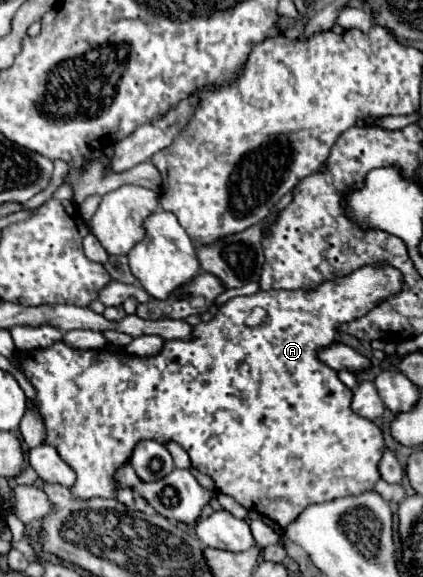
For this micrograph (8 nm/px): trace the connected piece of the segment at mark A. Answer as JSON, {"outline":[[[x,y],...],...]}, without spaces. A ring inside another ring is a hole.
{"outline":[[[365,264],[357,270],[353,270],[351,274],[345,276],[335,276],[331,280],[323,280],[317,288],[309,288],[309,290],[259,290],[251,296],[237,296],[231,298],[227,304],[221,306],[221,310],[217,310],[217,314],[213,316],[213,320],[209,322],[201,322],[197,326],[193,326],[193,338],[191,340],[167,340],[163,350],[155,356],[129,356],[123,350],[111,350],[109,346],[99,348],[99,350],[77,350],[77,348],[69,348],[65,342],[55,342],[49,348],[37,348],[31,352],[17,352],[17,362],[21,372],[25,374],[25,378],[33,384],[35,388],[35,398],[29,402],[43,418],[45,424],[45,444],[57,448],[59,456],[65,460],[65,464],[71,466],[71,470],[75,472],[75,484],[71,486],[71,492],[77,498],[115,498],[117,496],[117,482],[115,482],[115,472],[129,462],[131,452],[135,448],[135,444],[139,440],[157,440],[161,444],[167,442],[177,442],[191,458],[191,466],[207,476],[213,478],[217,490],[221,494],[231,496],[233,500],[237,500],[241,506],[245,506],[247,510],[257,510],[261,514],[265,514],[267,518],[275,520],[277,524],[281,524],[283,528],[295,520],[295,516],[299,516],[299,512],[303,512],[303,508],[307,508],[307,504],[313,502],[323,502],[323,500],[333,500],[333,498],[341,498],[341,496],[353,496],[355,492],[365,492],[371,490],[375,486],[375,482],[379,480],[379,456],[383,452],[383,436],[381,430],[369,420],[369,418],[361,418],[359,414],[355,414],[351,410],[351,400],[353,400],[353,392],[337,378],[337,372],[333,368],[329,368],[327,364],[323,364],[319,360],[319,350],[331,346],[335,342],[335,336],[339,334],[339,326],[347,324],[351,320],[357,320],[361,316],[365,316],[369,310],[373,310],[379,302],[399,294],[403,288],[403,276],[397,268],[389,266],[389,264],[379,264],[379,266],[371,266]],[[261,306],[267,312],[267,322],[249,328],[245,324],[245,318],[249,316],[251,308]]]}

